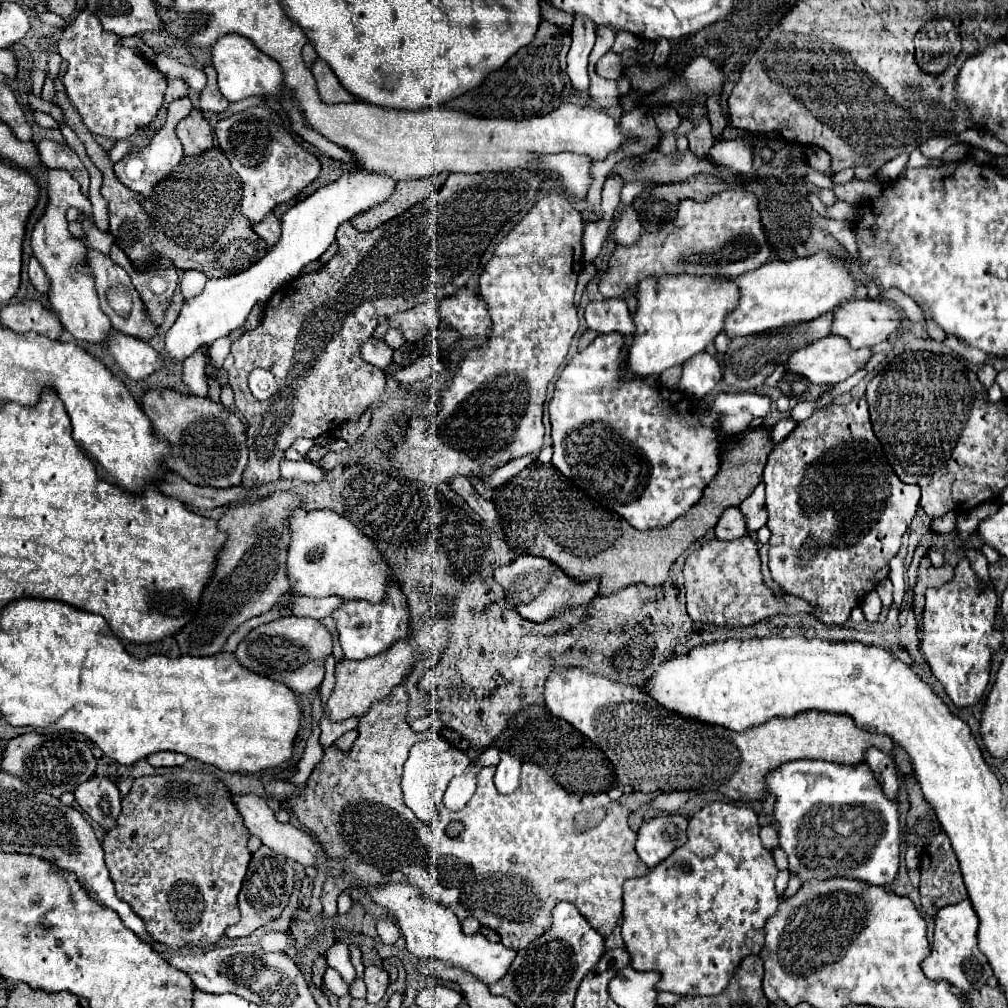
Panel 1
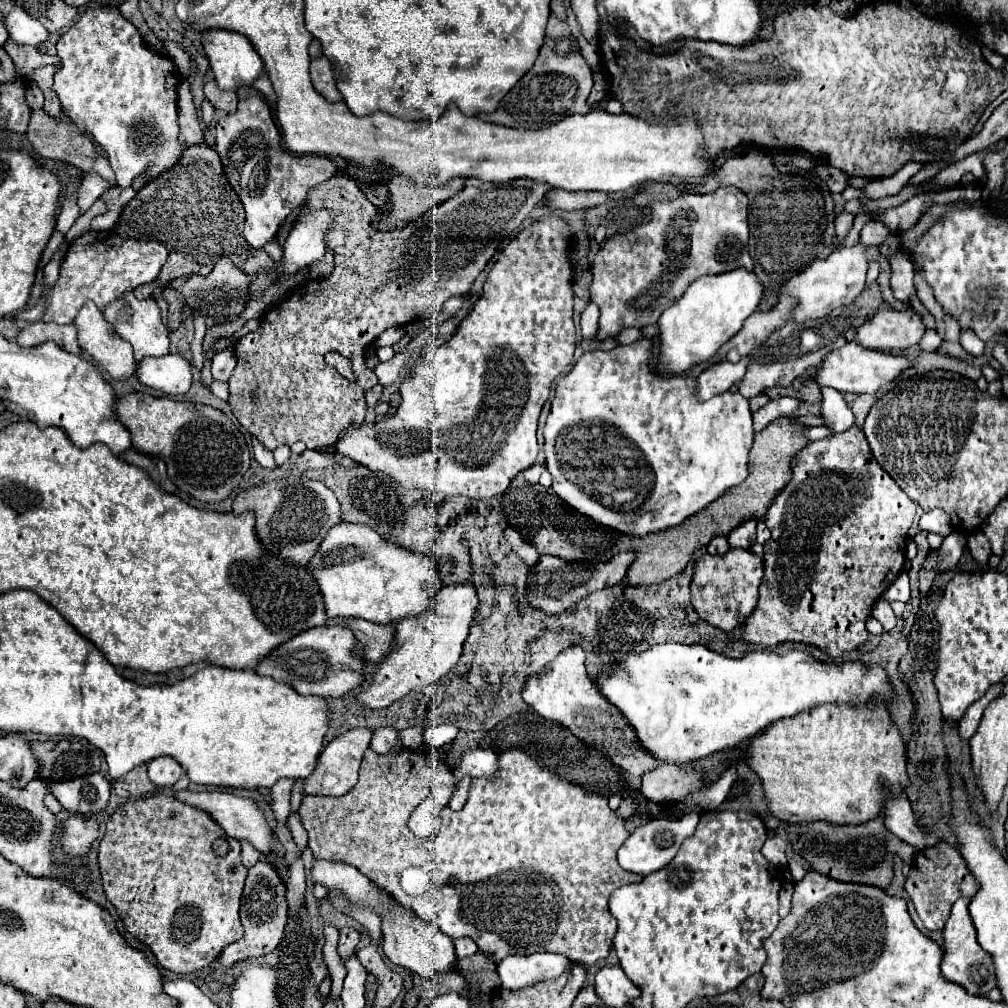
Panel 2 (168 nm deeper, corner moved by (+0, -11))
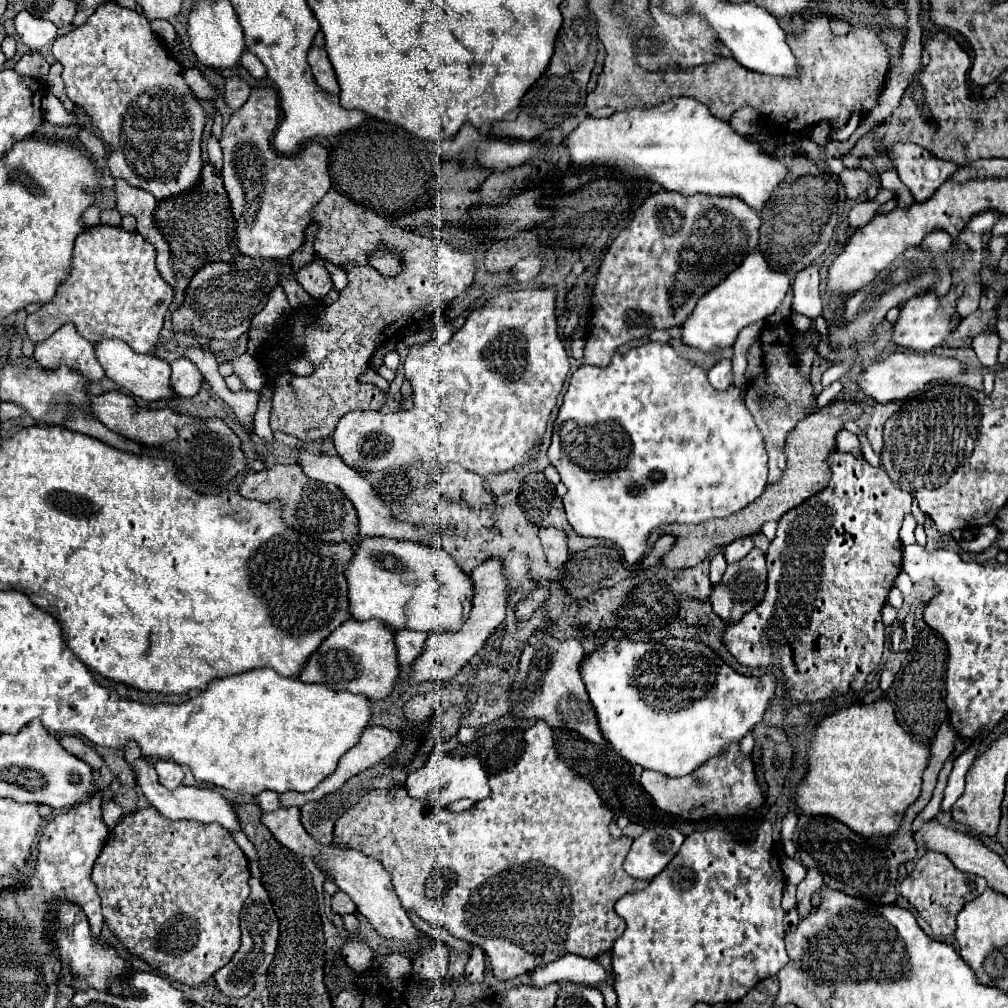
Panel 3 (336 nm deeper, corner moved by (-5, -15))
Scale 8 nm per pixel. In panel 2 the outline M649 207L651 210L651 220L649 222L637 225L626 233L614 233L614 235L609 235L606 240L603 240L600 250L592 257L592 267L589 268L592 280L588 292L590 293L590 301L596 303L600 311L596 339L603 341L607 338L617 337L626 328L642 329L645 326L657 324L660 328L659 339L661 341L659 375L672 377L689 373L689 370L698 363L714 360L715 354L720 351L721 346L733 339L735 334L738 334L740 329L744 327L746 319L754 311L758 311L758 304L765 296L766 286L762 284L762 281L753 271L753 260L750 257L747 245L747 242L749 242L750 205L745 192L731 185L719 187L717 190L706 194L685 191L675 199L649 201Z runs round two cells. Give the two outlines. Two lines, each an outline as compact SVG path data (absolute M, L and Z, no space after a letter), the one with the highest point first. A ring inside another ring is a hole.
M723 186L706 194L682 192L675 199L649 201L651 220L626 233L614 233L603 240L600 250L592 257L590 301L597 304L600 317L597 340L615 338L626 328L644 328L657 324L666 308L683 296L690 284L702 276L723 274L739 268L753 271L749 242L750 205L746 193L735 186Z
M744 267L723 274L702 276L690 284L683 296L659 316L659 375L672 377L689 373L696 364L714 360L721 346L733 339L744 327L746 319L758 311L764 292L766 286L754 271L747 271Z

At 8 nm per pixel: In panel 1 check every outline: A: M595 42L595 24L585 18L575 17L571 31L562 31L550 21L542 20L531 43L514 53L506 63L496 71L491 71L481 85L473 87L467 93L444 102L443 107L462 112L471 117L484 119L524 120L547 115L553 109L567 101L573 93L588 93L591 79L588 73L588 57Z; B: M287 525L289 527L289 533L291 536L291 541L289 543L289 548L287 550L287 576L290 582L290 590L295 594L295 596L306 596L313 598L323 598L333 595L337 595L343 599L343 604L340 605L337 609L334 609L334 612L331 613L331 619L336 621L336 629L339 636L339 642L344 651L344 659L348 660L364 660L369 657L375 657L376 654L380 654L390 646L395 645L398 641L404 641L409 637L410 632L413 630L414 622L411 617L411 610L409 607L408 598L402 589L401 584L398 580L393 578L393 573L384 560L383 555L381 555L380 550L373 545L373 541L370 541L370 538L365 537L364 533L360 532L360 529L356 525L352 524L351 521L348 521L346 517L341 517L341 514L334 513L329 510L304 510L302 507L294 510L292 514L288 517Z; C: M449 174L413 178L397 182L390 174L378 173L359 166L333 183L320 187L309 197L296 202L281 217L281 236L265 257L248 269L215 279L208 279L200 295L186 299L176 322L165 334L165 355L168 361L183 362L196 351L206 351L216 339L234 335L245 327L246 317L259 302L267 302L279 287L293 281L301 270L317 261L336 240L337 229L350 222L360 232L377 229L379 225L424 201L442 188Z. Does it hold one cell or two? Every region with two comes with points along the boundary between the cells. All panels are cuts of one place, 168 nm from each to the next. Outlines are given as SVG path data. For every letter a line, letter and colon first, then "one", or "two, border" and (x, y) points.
A: two, border (569, 32), (570, 46), (566, 54), (566, 74), (575, 92)
B: two, border (391, 576), (387, 580), (384, 595), (380, 601), (372, 602), (364, 598), (343, 600)
C: two, border (397, 182), (393, 192), (385, 200), (359, 212), (348, 221)

